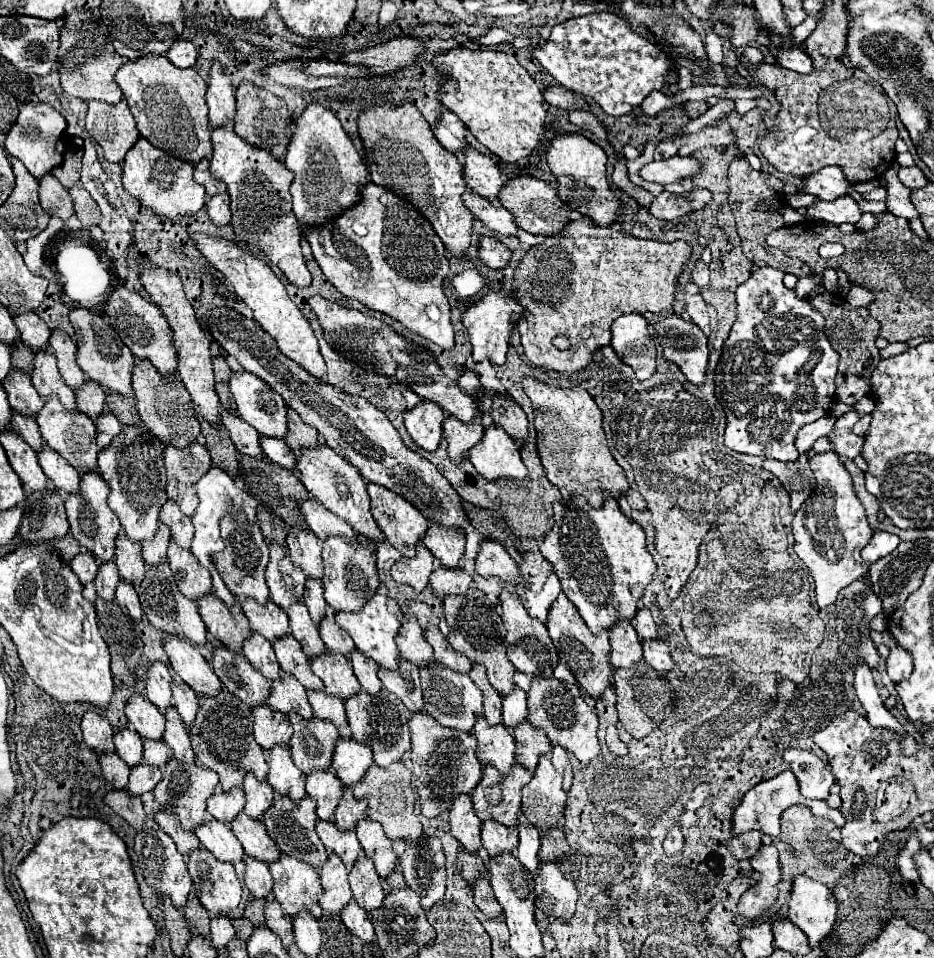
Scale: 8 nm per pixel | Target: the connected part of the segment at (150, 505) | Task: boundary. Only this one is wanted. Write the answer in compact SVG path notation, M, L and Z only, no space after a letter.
M122 426L122 432L114 436L108 448L98 452L98 470L110 484L110 508L118 514L120 524L130 540L142 542L154 538L158 526L158 514L166 496L166 472L164 472L164 444L148 432L146 426Z

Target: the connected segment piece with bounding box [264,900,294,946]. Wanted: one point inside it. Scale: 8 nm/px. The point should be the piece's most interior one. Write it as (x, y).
(277, 920)

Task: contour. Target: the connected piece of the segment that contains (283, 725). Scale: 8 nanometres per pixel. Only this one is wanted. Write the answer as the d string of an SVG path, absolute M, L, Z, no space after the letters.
M256 704L252 708L252 714L254 714L254 740L264 750L270 750L274 744L288 746L292 726L286 714L274 712L268 704Z

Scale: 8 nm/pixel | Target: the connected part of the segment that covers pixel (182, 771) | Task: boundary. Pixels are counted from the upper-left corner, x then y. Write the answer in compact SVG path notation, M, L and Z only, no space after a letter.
M172 758L164 766L160 784L156 784L156 788L154 788L154 798L160 804L160 808L166 808L166 810L172 810L178 814L184 830L194 832L206 820L206 798L210 794L214 794L216 786L218 786L218 776L212 770L208 770L206 766L178 764L178 760Z

